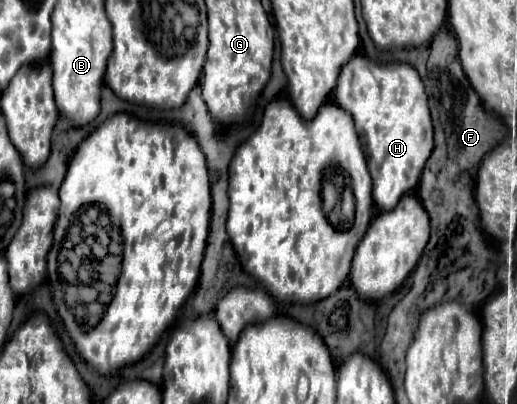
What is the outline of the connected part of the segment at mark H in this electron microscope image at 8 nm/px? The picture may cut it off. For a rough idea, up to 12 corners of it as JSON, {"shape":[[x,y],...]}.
{"shape":[[354,54],[334,100],[354,118],[376,206],[418,186],[434,146],[408,62]]}

